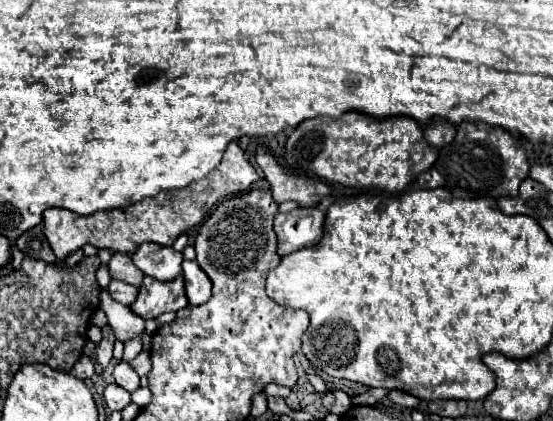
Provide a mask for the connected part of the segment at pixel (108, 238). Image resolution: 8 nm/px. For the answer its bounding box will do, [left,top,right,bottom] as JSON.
[42,142,258,262]

